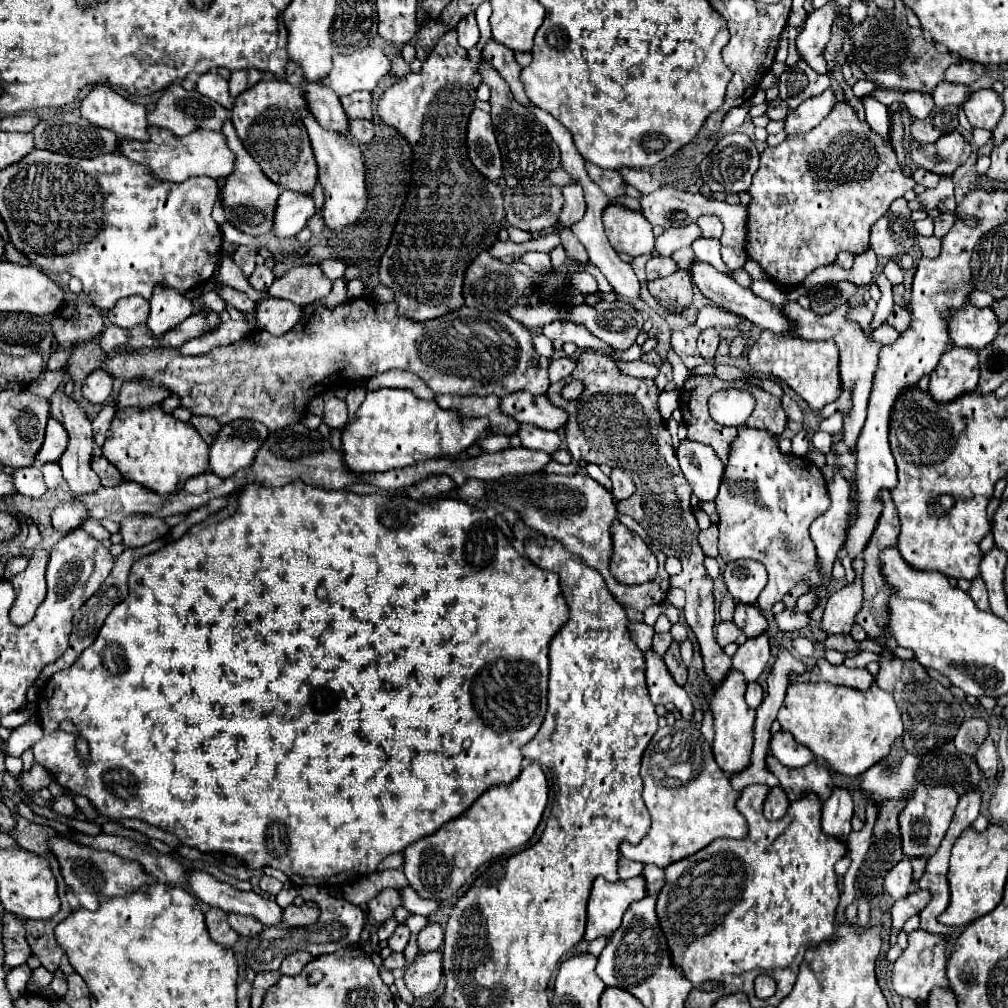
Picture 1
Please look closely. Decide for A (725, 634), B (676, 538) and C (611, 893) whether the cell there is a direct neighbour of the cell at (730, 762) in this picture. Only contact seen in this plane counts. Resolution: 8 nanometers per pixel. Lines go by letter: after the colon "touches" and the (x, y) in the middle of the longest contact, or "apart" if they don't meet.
A: apart
B: touches (722, 682)
C: apart

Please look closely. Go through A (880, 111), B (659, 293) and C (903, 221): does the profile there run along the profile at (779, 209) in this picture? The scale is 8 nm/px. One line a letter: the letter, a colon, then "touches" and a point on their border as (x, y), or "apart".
A: touches (875, 131)
B: apart
C: touches (879, 218)

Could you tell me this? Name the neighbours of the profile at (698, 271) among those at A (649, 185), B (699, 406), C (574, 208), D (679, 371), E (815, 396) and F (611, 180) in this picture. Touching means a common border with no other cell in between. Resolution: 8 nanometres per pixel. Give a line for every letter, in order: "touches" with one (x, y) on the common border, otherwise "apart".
A: apart
B: apart
C: apart
D: apart
E: touches (774, 332)
F: apart

